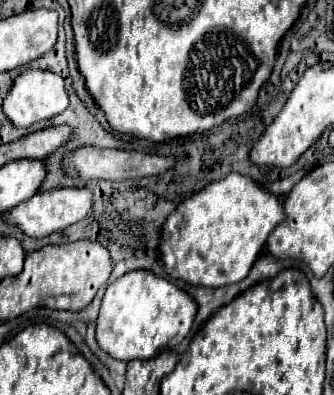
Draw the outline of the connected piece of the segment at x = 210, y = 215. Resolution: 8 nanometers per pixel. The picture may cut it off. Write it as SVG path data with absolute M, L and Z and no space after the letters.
M238 172L208 184L186 198L164 222L160 254L166 272L184 282L220 288L244 280L260 256L270 232L284 220L282 202Z

